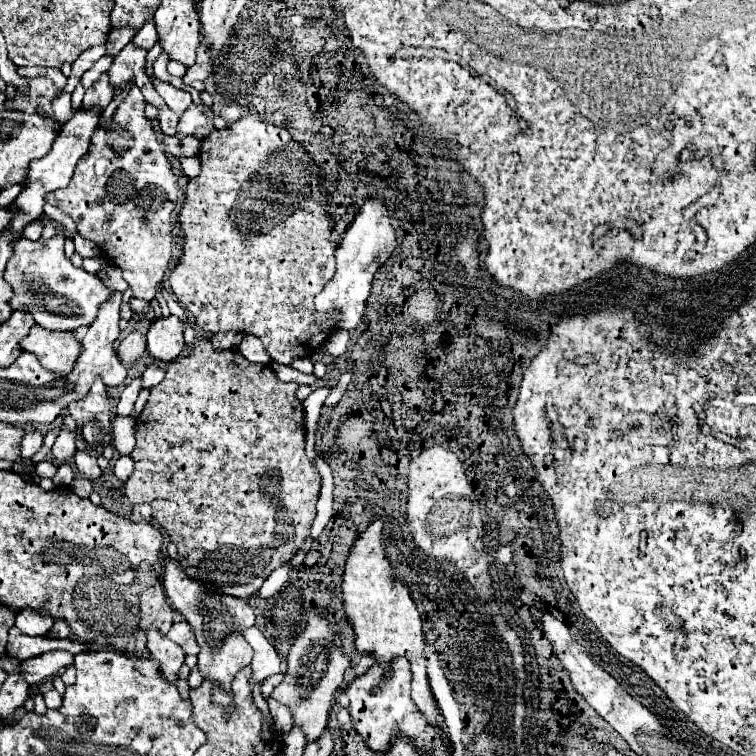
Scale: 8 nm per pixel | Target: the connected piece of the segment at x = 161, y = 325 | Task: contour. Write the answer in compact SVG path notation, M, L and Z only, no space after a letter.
M176 316L156 318L148 330L148 354L162 362L172 362L184 348L182 322Z

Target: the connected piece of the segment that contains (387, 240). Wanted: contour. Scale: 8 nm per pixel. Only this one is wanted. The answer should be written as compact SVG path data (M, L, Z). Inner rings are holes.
M370 198L354 218L352 226L344 234L342 242L336 248L336 274L324 286L324 290L314 298L314 306L320 314L338 312L336 328L338 330L354 330L360 324L364 314L364 304L370 296L370 284L376 270L390 258L390 252L396 246L394 228L390 226L390 218L382 212L382 200Z

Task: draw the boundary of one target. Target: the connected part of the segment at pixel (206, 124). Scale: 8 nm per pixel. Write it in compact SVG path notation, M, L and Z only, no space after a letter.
M192 104L192 108L188 108L178 122L178 130L176 130L176 138L182 142L186 136L194 136L196 140L204 140L210 132L214 130L214 124L204 116L204 110L196 104Z

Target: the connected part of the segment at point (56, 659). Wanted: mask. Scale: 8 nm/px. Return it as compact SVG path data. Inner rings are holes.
M58 650L58 652L46 652L46 654L24 660L20 670L24 670L22 674L28 684L40 684L46 678L52 678L54 674L58 674L60 668L70 666L72 662L74 662L74 656L70 652Z

